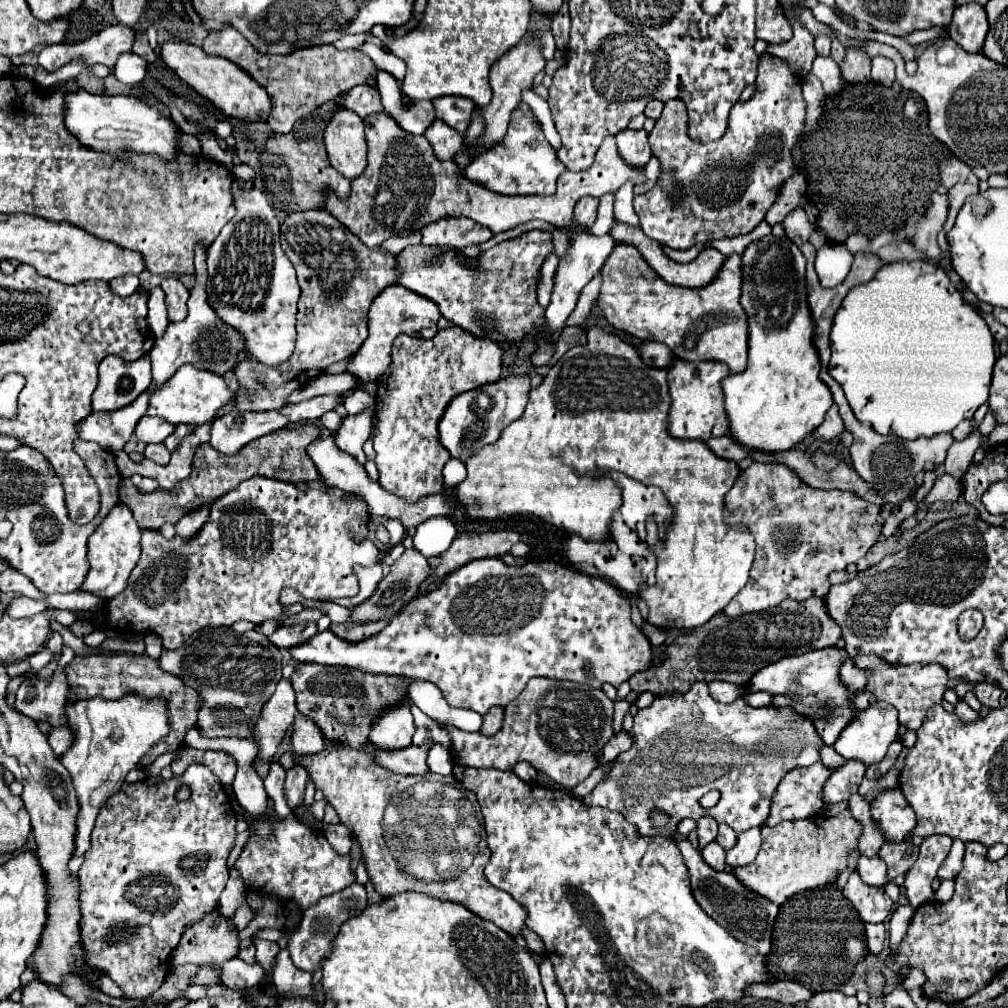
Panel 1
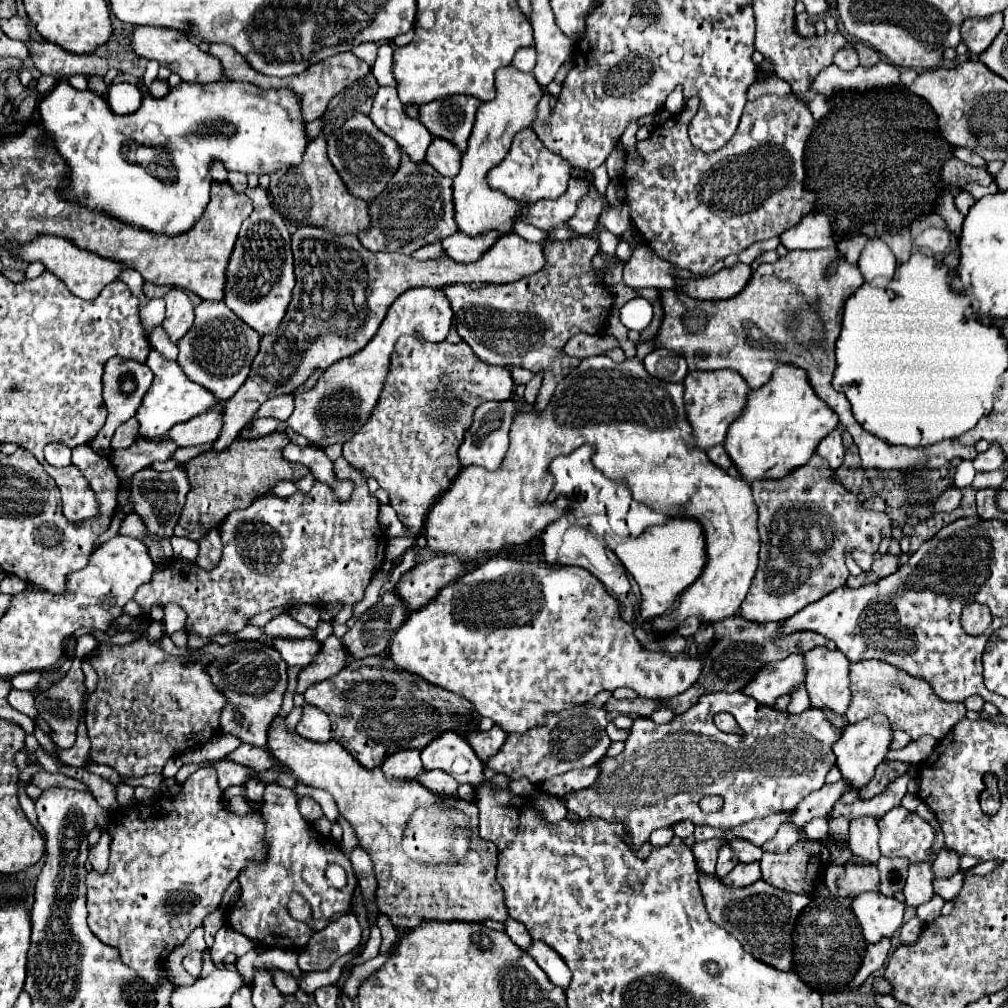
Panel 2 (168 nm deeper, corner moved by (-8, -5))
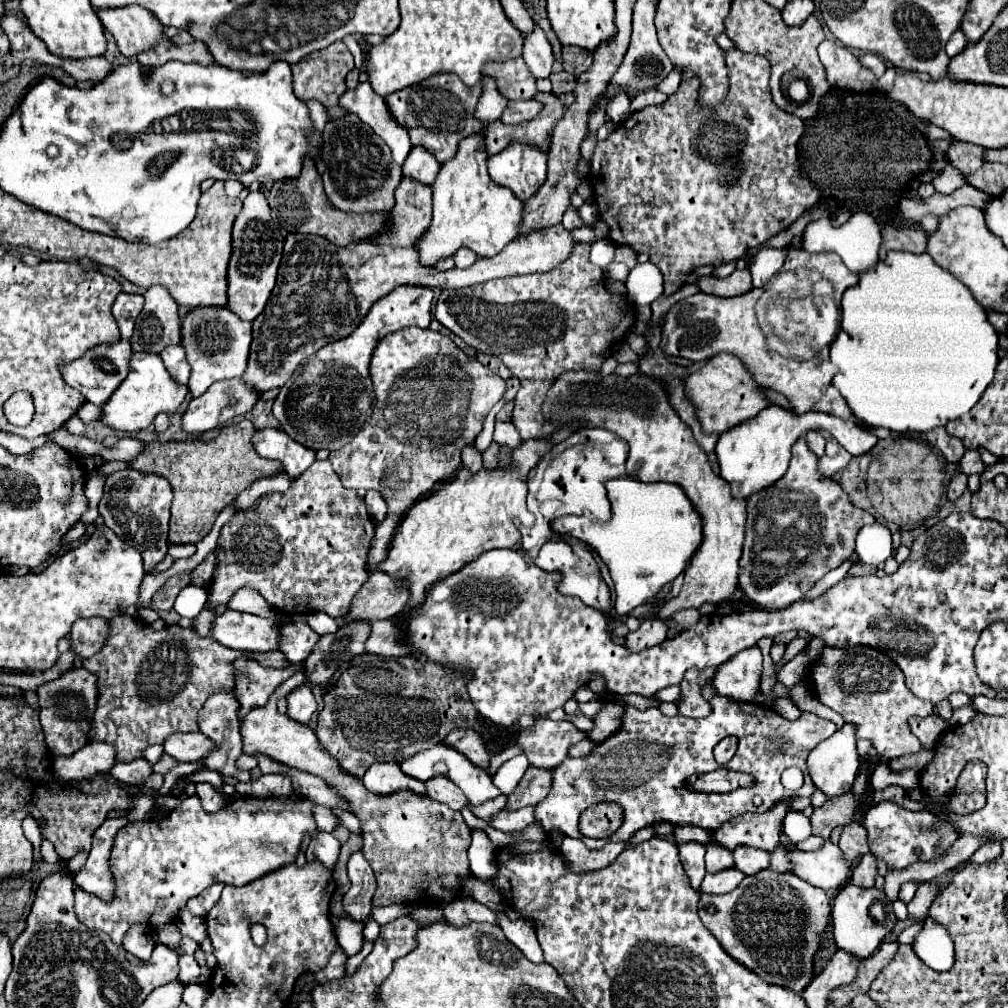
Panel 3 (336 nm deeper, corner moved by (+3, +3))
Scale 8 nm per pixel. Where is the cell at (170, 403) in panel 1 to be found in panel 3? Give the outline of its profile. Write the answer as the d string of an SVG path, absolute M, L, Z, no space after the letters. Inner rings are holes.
M134 353L130 359L130 371L120 383L120 387L112 393L108 403L100 407L100 423L120 431L120 433L136 433L146 429L158 413L176 413L178 407L182 405L186 397L188 387L178 385L174 379L170 379L160 355L150 355L150 353Z

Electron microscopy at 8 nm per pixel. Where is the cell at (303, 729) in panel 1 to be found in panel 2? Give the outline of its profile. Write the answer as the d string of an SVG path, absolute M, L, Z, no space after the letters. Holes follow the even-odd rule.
M305 705L303 707L303 717L297 723L297 733L309 741L315 743L327 743L331 741L331 723L329 717L315 707Z

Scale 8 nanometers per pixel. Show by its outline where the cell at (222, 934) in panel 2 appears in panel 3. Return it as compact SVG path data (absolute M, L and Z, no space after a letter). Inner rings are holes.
M182 955L180 957L180 973L178 973L178 979L184 981L184 983L194 983L198 975L200 975L200 967L194 961L194 957L192 955Z

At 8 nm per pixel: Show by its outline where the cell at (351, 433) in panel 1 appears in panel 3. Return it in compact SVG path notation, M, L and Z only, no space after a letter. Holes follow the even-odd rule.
M328 459L314 461L296 481L292 481L286 493L268 493L260 497L252 509L236 513L222 527L216 549L220 565L210 583L210 609L226 605L242 585L250 585L280 613L308 615L312 611L324 611L330 617L342 617L348 611L352 597L368 579L366 555L372 537L374 523L366 511L364 499L360 499L356 491L342 487L340 477L334 473Z

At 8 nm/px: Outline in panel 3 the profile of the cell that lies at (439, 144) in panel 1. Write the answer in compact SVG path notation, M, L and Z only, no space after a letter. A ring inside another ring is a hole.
M414 147L408 153L408 159L402 163L402 175L424 185L432 185L438 171L440 163L436 163L436 159L432 159L432 155L424 151L424 147Z

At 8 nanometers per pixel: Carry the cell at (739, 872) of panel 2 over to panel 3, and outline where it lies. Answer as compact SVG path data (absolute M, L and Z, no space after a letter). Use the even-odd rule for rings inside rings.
M732 867L730 871L720 871L720 873L706 873L700 893L710 893L710 895L724 895L730 893L732 889L738 887L738 883L744 879L744 875Z

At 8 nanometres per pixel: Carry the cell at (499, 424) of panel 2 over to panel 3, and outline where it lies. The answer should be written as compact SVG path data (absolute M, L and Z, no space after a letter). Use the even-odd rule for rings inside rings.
M472 445L470 447L464 447L464 451L462 451L462 465L468 467L468 471L476 473L476 471L482 469L482 455L476 453Z

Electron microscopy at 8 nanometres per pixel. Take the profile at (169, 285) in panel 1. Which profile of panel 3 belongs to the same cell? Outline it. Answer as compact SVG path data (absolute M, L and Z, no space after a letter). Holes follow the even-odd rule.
M150 287L144 293L144 307L140 315L136 317L136 327L134 335L130 339L132 351L134 353L162 353L164 347L168 345L178 345L180 343L180 317L178 317L178 305L172 301L170 293L164 287Z

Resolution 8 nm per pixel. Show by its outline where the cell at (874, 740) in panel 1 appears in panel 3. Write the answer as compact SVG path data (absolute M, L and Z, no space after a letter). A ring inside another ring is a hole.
M844 725L840 731L836 731L830 739L822 741L808 757L808 773L816 785L828 799L844 795L844 791L850 791L856 775L860 769L860 757L856 753L856 727Z

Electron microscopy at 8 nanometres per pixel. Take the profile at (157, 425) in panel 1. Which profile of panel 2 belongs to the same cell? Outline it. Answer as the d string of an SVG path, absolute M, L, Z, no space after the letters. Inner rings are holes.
M217 403L205 415L199 415L195 419L191 419L191 423L179 423L179 427L171 427L167 437L171 441L175 441L177 447L213 443L219 435L221 425L223 425L221 413L223 413L223 403Z

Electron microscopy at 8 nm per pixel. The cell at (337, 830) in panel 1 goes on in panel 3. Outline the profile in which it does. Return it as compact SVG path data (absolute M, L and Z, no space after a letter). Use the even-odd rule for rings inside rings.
M354 853L348 861L350 889L344 895L344 911L358 921L366 921L372 911L372 895L376 891L376 879L370 863L362 853Z

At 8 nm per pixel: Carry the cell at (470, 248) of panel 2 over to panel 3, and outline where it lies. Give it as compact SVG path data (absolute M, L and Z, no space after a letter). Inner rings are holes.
M460 249L456 255L454 255L454 263L456 263L456 267L460 267L460 269L466 269L466 267L470 267L472 263L476 263L476 259L478 259L478 255L474 253L474 251L470 251L470 249Z

